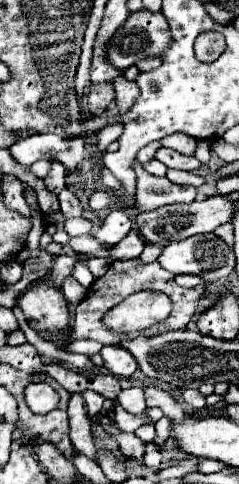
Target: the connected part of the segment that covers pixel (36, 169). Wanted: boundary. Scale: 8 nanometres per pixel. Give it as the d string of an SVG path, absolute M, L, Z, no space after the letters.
M36 161L36 163L32 163L30 167L26 167L26 171L30 171L32 175L36 175L36 177L40 177L40 179L44 179L44 177L48 175L50 167L52 167L50 161Z

